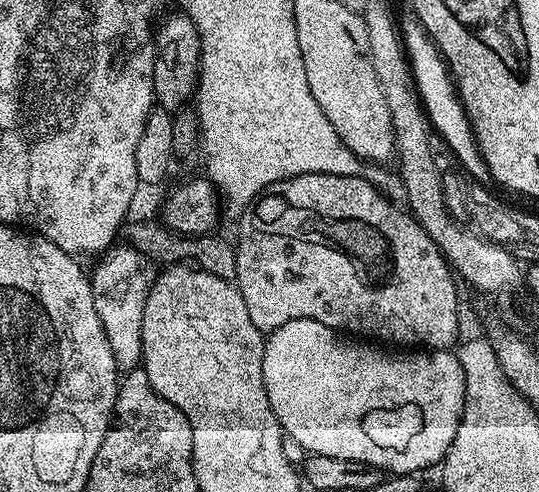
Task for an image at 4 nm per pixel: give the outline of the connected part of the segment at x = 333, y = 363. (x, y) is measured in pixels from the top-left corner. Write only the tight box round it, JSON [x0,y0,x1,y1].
[263,320,465,475]

